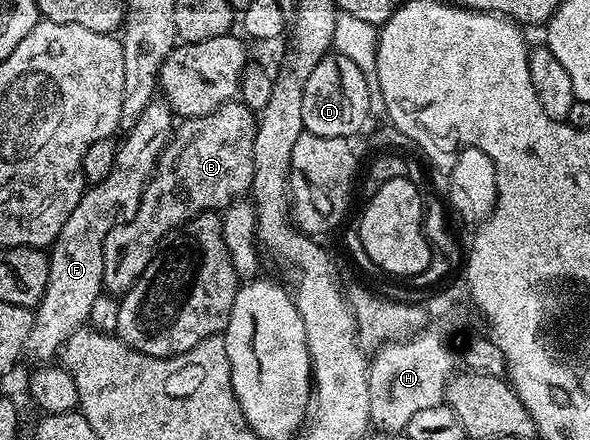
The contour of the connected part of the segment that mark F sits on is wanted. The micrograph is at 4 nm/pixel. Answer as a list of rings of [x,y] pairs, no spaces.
[[[155,99],[148,107],[144,107],[136,127],[129,129],[123,136],[126,138],[121,138],[112,171],[108,171],[107,177],[100,179],[100,183],[87,188],[80,203],[76,203],[72,215],[68,215],[64,227],[60,227],[60,235],[48,249],[48,287],[33,310],[34,322],[26,344],[26,353],[34,356],[35,362],[49,362],[53,358],[50,356],[53,353],[55,356],[64,342],[91,320],[90,312],[98,296],[104,293],[104,239],[108,231],[112,231],[112,227],[120,224],[123,218],[133,217],[142,192],[150,182],[159,157],[170,144],[175,128],[175,114],[165,100]]]

